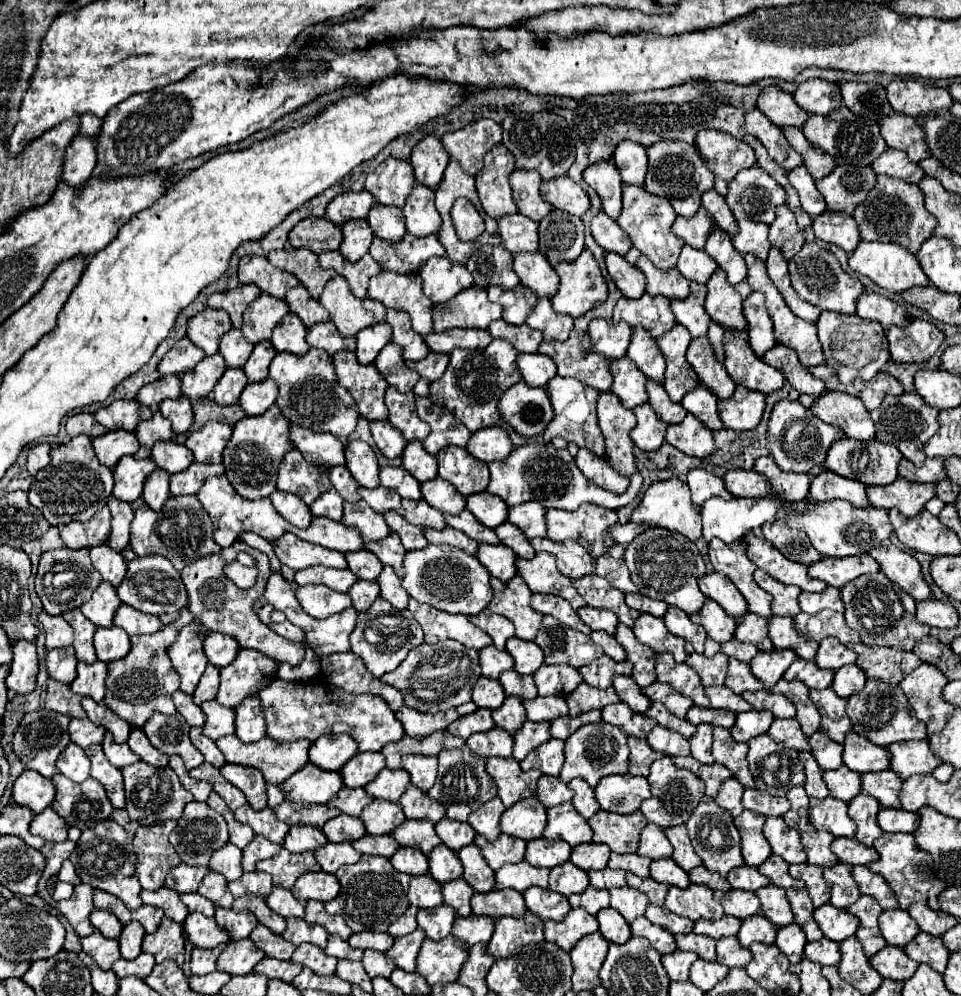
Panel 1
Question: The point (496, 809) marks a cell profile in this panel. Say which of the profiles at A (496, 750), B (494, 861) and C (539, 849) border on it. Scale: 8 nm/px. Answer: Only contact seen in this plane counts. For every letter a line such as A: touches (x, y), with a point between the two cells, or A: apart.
A: apart
B: touches (488, 838)
C: apart

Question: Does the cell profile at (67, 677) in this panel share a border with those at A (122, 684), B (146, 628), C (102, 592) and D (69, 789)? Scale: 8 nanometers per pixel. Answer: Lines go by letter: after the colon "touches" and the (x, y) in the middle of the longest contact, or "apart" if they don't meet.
A: apart
B: apart
C: apart
D: apart

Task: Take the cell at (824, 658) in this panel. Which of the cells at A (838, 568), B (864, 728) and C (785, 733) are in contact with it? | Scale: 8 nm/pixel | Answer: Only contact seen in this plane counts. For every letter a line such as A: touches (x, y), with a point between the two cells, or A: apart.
A: apart
B: apart
C: apart

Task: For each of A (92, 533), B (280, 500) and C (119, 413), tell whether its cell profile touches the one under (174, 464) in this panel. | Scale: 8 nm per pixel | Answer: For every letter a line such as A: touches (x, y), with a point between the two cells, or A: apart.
A: apart
B: apart
C: apart

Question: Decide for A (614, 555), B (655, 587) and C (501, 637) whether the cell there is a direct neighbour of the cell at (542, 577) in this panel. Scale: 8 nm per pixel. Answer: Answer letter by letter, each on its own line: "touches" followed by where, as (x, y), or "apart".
A: apart
B: apart
C: apart

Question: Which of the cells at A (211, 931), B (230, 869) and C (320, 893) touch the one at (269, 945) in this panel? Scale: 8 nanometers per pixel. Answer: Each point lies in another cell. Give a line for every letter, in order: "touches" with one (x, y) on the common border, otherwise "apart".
A: apart
B: apart
C: apart

